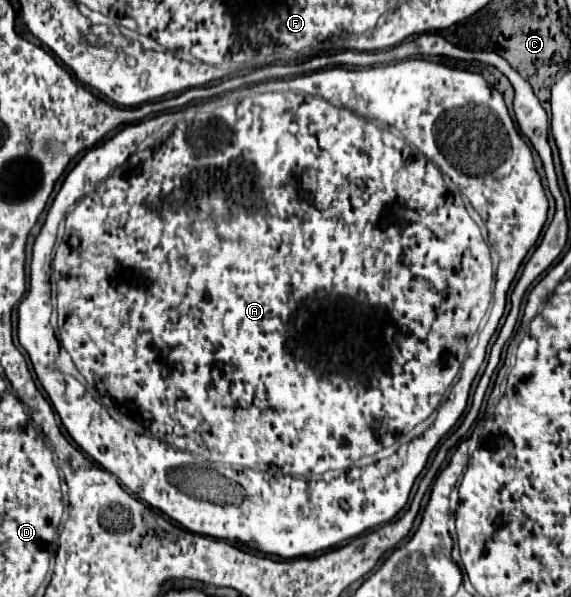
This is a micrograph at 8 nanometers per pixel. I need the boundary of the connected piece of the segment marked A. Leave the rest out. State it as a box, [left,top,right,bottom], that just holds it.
[18,56,555,560]

